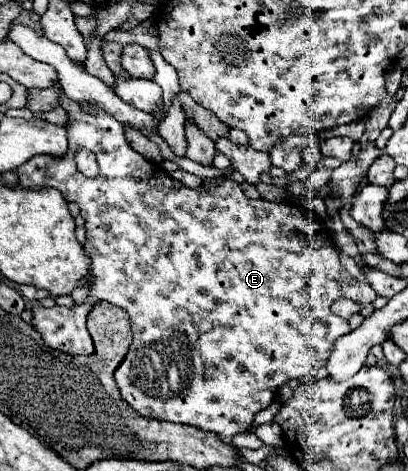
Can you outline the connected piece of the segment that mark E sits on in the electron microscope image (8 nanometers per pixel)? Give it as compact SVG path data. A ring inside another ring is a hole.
M66 94L58 96L58 104L66 110L68 114L68 152L62 160L54 160L52 156L34 156L30 158L26 164L22 164L16 172L20 178L20 186L22 188L56 188L62 192L62 196L68 202L76 202L80 206L80 216L86 220L86 242L84 242L84 250L90 256L92 262L92 274L94 274L94 282L90 286L90 294L88 300L80 306L64 308L64 306L54 306L54 308L44 308L38 306L32 310L34 320L32 326L42 334L44 342L52 348L58 348L62 352L70 352L70 354L92 354L94 346L92 346L92 338L86 330L86 318L92 312L92 306L106 300L122 310L128 312L130 316L130 326L132 326L132 344L128 348L126 358L120 362L120 366L114 372L114 380L120 388L120 394L124 398L124 402L136 410L140 416L146 418L156 418L156 420L166 420L166 422L178 422L178 424L188 424L206 432L214 432L220 436L220 440L224 444L232 444L234 434L238 432L246 432L252 428L254 416L264 410L266 406L272 404L276 390L292 380L292 378L314 378L316 372L326 366L330 352L334 348L334 342L350 332L350 326L344 318L332 314L330 306L342 296L340 294L340 286L350 280L352 276L348 274L348 270L342 266L336 244L332 242L332 236L328 232L328 228L318 222L316 218L308 216L308 212L304 212L302 208L298 208L296 204L286 204L286 202L270 202L270 200L250 200L246 198L246 194L242 192L240 184L234 180L222 180L220 184L216 184L216 188L212 192L208 192L204 188L204 182L196 188L188 188L184 184L180 184L178 180L172 180L162 168L158 168L158 164L146 160L144 156L140 156L138 152L134 152L126 138L124 138L124 126L118 124L112 116L106 116L106 112L102 112L102 108L98 108L96 104L90 104L92 110L82 108L80 102L70 100ZM78 150L92 150L98 166L100 166L100 176L98 178L86 178L82 172L78 172L76 168L76 160L74 160L74 152Z

